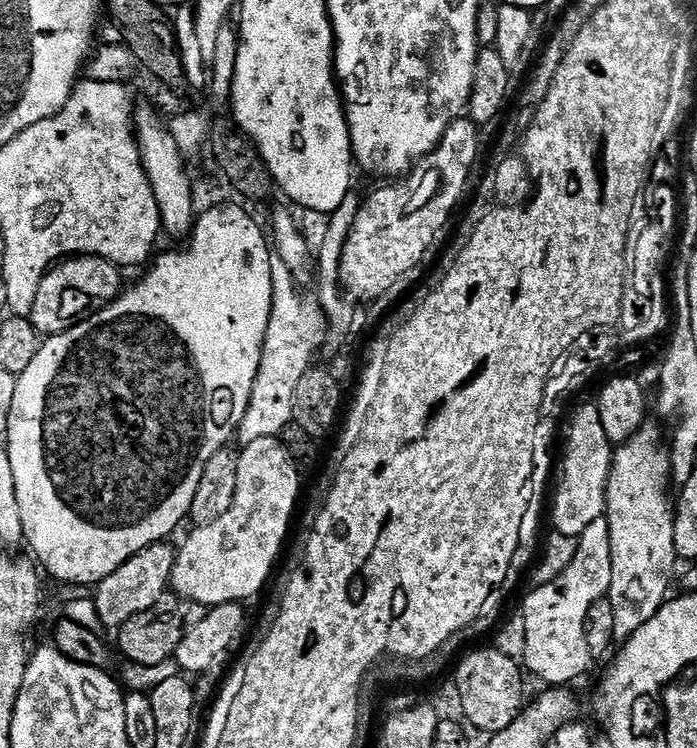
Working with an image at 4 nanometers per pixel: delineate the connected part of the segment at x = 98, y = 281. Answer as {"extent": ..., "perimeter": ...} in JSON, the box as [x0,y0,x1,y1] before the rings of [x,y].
{"extent":[31,256,122,334],"perimeter":[[[100,256],[65,258],[45,272],[34,298],[31,321],[40,334],[55,334],[70,330],[81,320],[108,307],[122,291],[121,269]]]}

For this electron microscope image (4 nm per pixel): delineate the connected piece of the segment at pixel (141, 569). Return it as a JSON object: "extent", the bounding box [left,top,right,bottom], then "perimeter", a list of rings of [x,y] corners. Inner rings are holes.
{"extent":[94,542,177,630],"perimeter":[[[161,542],[151,544],[149,548],[143,548],[138,554],[134,554],[114,574],[101,580],[95,589],[94,599],[98,614],[105,629],[118,630],[130,618],[150,610],[169,591],[177,549],[171,548],[171,543]]]}

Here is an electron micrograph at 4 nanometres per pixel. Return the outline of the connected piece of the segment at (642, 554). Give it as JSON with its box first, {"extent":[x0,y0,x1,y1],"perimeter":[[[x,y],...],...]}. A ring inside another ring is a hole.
{"extent":[606,422,678,642],"perimeter":[[[652,422],[632,436],[627,443],[615,449],[612,469],[608,475],[606,490],[606,519],[610,526],[610,546],[612,547],[612,581],[608,587],[606,599],[614,606],[614,641],[623,642],[631,638],[669,599],[668,583],[672,580],[672,571],[678,565],[674,546],[674,496],[668,493],[668,484],[672,480],[672,462],[667,451],[660,449],[660,436]]]}

